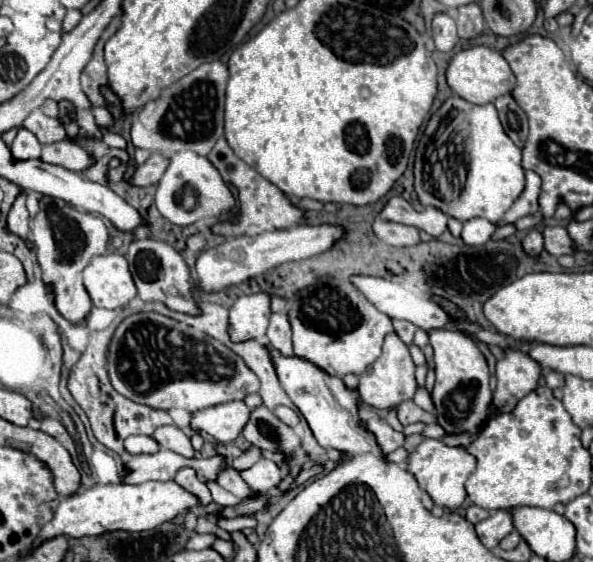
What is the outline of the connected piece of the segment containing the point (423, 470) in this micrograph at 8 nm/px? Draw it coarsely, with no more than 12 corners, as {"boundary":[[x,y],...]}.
{"boundary":[[425,439],[407,471],[435,505],[455,511],[475,459]]}

